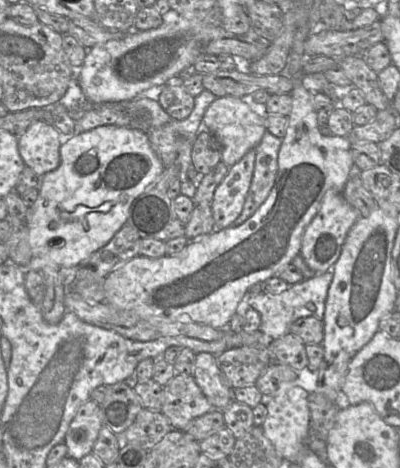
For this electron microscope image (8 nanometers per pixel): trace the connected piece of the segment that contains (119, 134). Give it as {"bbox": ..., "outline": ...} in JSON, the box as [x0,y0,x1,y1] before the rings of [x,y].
{"bbox":[28,125,164,267],"outline":[[[141,125],[99,126],[73,135],[60,147],[60,165],[40,177],[38,198],[28,208],[28,243],[34,258],[48,259],[59,267],[78,266],[104,247],[126,224],[132,202],[144,193],[164,171],[148,135]]]}

